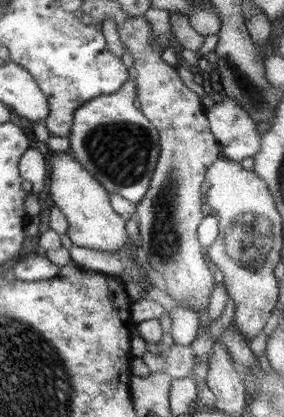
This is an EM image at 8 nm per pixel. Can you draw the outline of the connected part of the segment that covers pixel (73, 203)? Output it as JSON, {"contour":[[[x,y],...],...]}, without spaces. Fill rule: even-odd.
{"contour":[[[54,152],[50,158],[49,168],[51,169],[51,185],[49,186],[50,198],[55,207],[67,219],[67,232],[65,242],[80,248],[89,248],[93,251],[113,255],[120,252],[127,244],[128,237],[125,233],[126,222],[111,208],[109,193],[101,187],[81,164],[78,164],[73,155],[65,152]]]}

